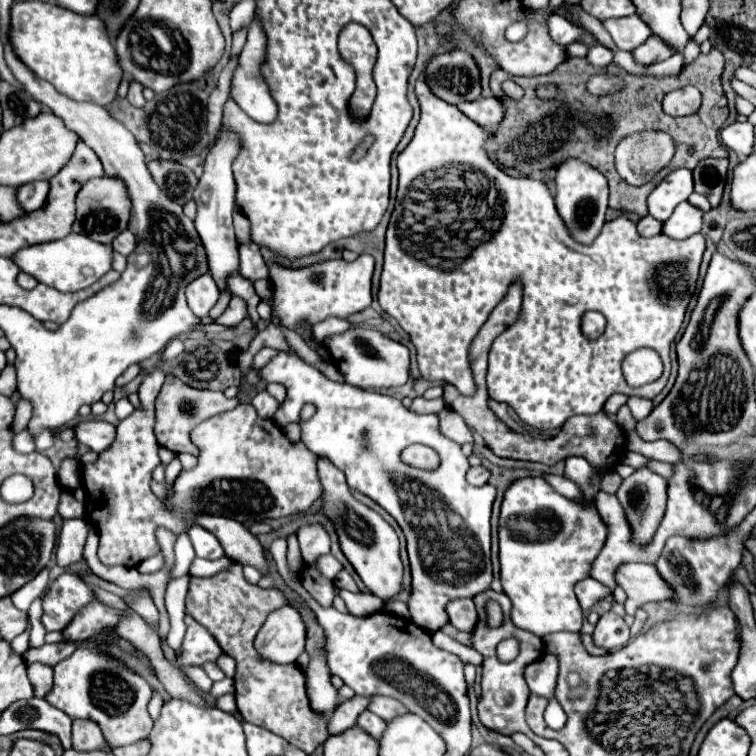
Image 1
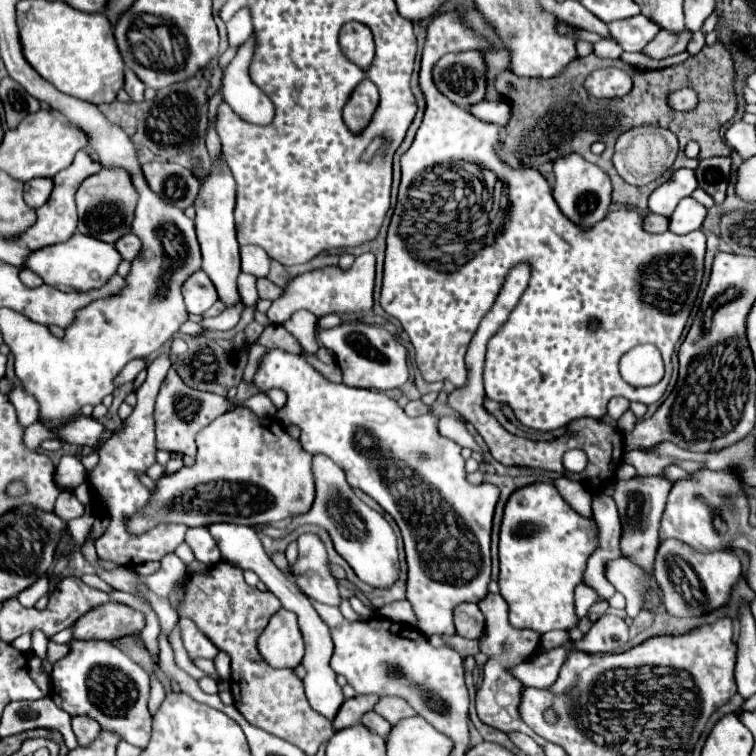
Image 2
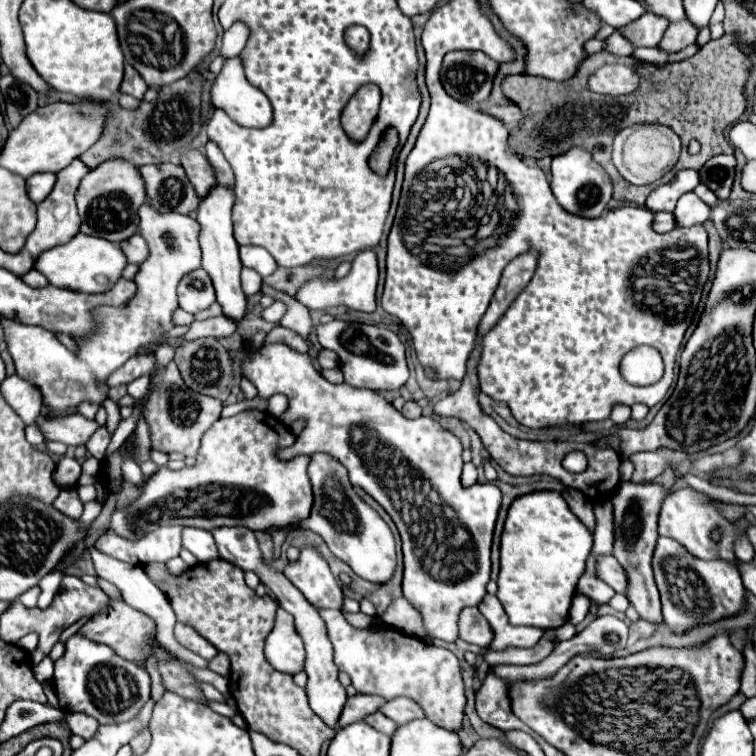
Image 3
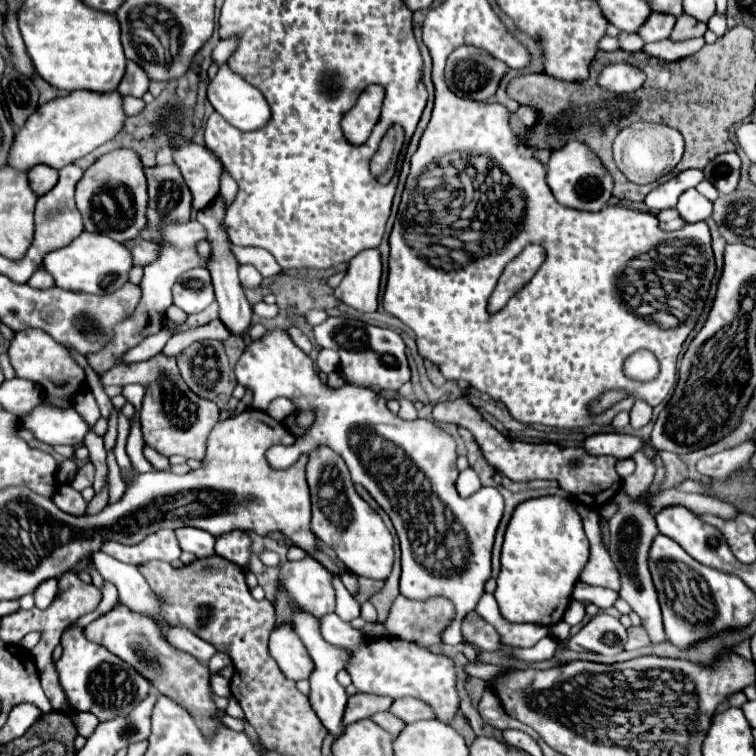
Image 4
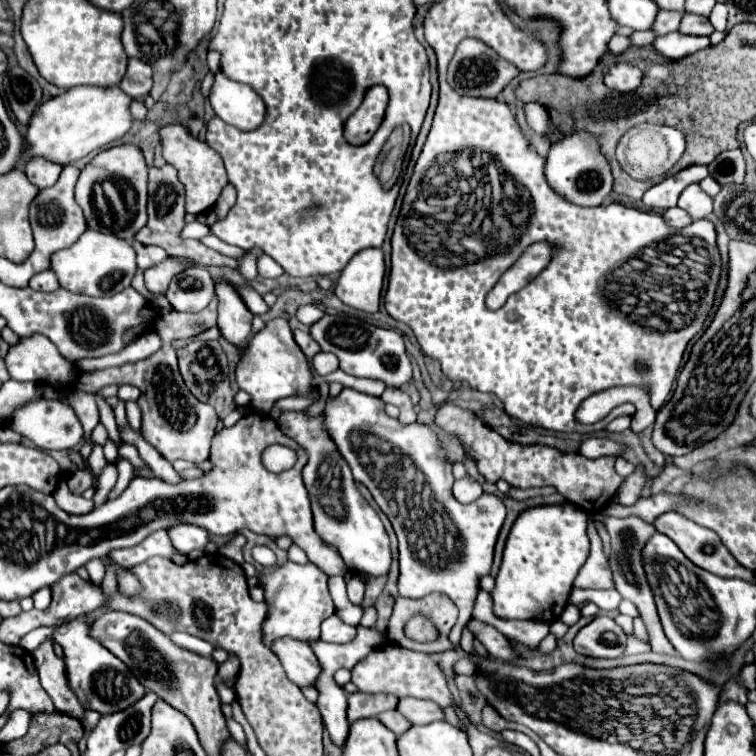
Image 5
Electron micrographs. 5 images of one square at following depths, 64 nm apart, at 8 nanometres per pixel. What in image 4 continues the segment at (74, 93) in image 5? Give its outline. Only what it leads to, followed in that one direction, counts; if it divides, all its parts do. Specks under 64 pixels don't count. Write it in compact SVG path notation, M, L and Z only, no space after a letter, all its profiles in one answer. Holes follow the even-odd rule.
M68 94L64 98L56 98L44 106L40 106L26 124L16 132L8 166L28 172L38 164L50 166L54 170L62 170L72 164L80 156L86 156L100 144L108 142L116 130L120 130L126 114L122 110L122 96L116 94Z

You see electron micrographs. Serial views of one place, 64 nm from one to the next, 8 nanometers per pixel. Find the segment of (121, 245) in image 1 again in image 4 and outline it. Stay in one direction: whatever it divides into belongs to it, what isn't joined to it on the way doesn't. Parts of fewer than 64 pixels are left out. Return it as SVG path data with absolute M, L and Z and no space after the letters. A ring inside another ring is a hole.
M134 238L132 242L124 242L124 246L130 250L136 266L146 266L158 254L158 246L154 242L144 240L144 238Z

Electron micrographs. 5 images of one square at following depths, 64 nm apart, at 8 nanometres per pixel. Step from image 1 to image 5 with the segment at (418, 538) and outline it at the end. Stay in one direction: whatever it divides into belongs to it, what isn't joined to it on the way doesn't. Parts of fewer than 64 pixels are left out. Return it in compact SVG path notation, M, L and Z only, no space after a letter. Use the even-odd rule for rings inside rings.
M280 318L270 320L264 330L250 338L248 348L236 366L236 382L251 396L251 407L261 414L269 413L278 398L310 396L318 392L318 388L312 384L314 374L308 358L294 342L288 322ZM342 388L338 396L326 400L326 408L322 414L324 414L324 428L338 446L342 458L348 462L354 480L362 482L370 490L376 504L390 518L396 530L400 542L400 580L398 580L400 596L424 598L426 594L432 592L450 596L450 600L458 606L460 616L454 628L450 630L448 640L454 646L458 646L462 638L462 628L472 616L474 600L480 592L480 578L490 574L492 568L496 536L506 518L504 502L496 494L484 492L478 500L470 504L460 504L452 494L452 484L454 484L452 462L446 458L446 450L438 434L428 424L418 424L418 422L400 424L396 418L390 418L384 412L382 398L358 392L354 388ZM270 446L262 454L262 462L270 472L284 472L296 462L296 450L290 450L286 446Z

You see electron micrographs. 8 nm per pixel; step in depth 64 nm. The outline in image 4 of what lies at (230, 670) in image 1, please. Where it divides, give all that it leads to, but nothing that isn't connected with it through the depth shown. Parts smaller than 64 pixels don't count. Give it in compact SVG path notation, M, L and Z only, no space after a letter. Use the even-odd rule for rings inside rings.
M216 652L216 654L210 658L210 662L208 662L206 666L208 666L208 670L210 670L212 674L216 674L216 672L220 672L222 668L226 668L228 664L230 664L228 654L224 654L224 652Z

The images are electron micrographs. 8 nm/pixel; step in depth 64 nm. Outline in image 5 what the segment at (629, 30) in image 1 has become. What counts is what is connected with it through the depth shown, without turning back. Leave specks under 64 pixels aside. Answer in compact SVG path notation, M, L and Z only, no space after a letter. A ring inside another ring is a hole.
M660 10L650 30L652 30L656 36L664 36L664 34L676 32L682 16L684 16L684 12L666 12L666 10Z

